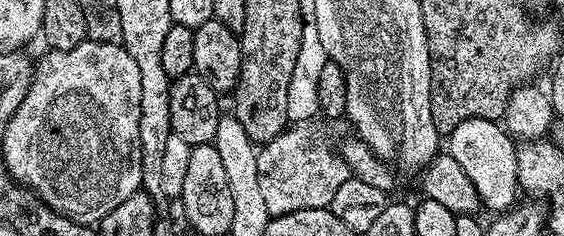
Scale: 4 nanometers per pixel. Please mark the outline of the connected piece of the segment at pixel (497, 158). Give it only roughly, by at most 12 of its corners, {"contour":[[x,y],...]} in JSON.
{"contour":[[468,119],[447,152],[484,210],[518,202],[518,144],[500,122]]}

